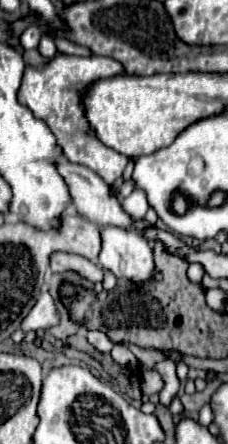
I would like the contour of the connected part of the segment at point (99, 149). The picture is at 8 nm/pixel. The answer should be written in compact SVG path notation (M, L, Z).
M61 53L53 61L49 61L43 71L37 71L31 65L27 65L19 88L19 103L29 107L37 119L47 123L47 127L53 131L53 135L57 139L57 145L61 147L63 157L73 163L81 163L81 165L89 167L101 179L105 179L105 183L109 183L109 185L113 185L123 175L123 169L125 169L129 157L105 147L101 141L97 141L91 135L89 125L83 115L83 107L79 103L79 93L83 87L87 87L95 79L113 77L113 75L121 75L121 73L123 73L123 67L115 59L95 57L95 55L77 57L77 55Z

